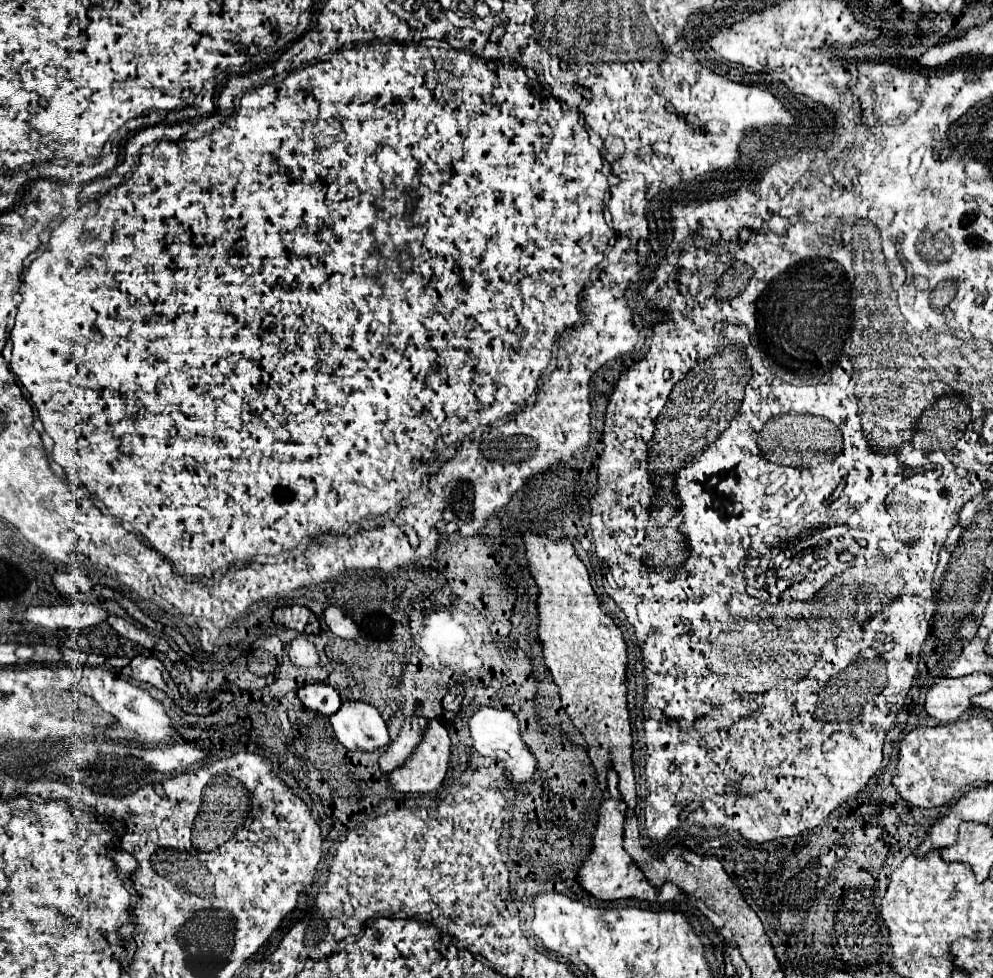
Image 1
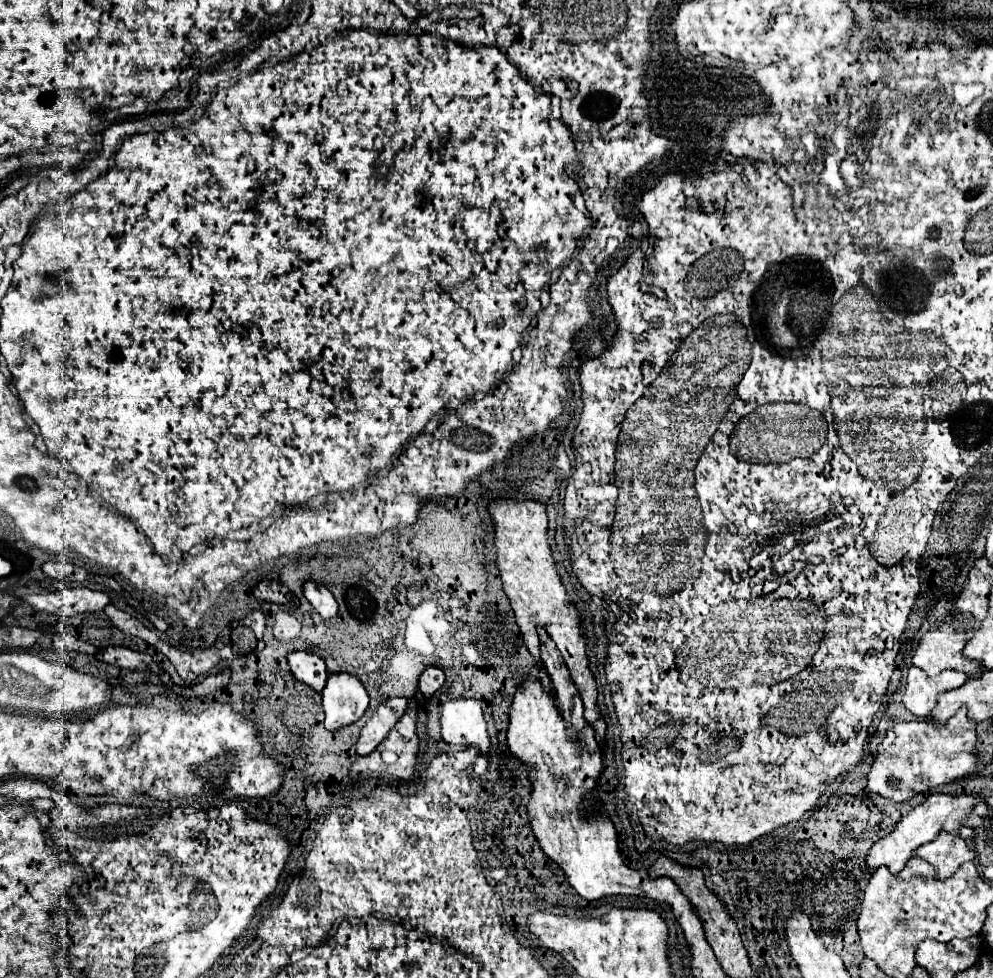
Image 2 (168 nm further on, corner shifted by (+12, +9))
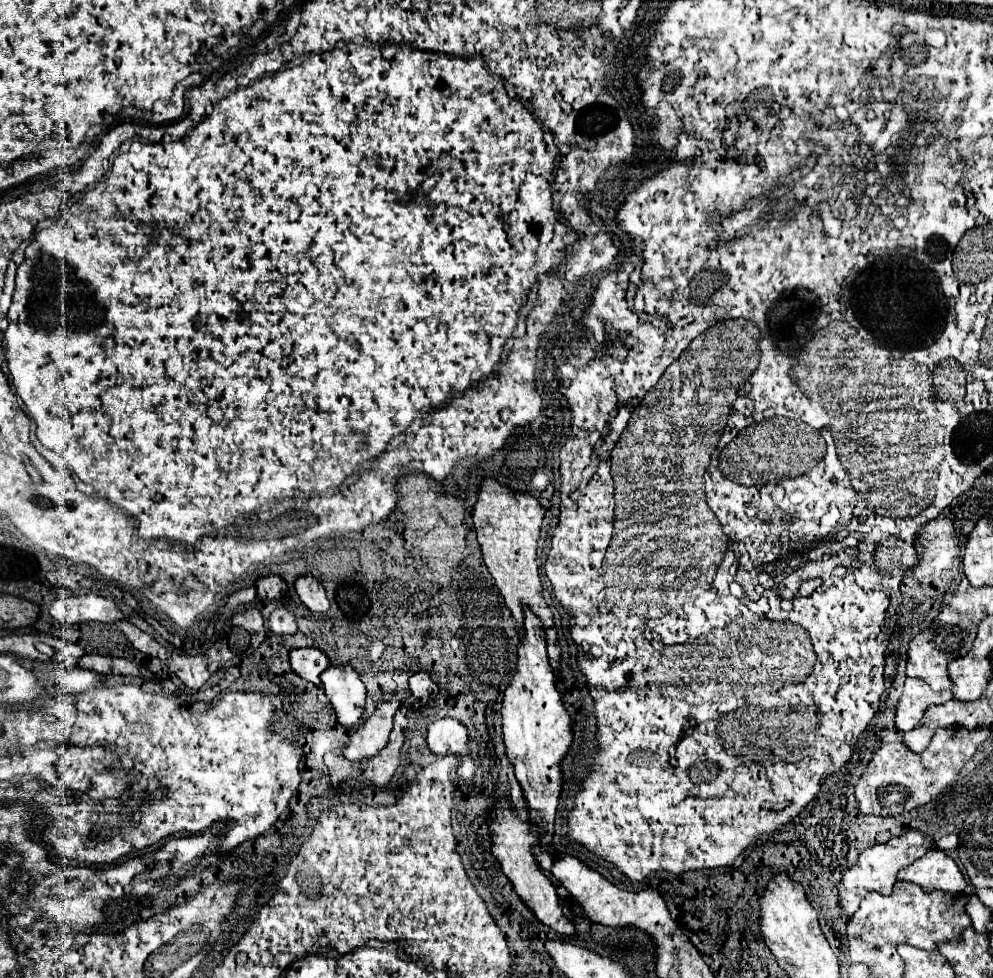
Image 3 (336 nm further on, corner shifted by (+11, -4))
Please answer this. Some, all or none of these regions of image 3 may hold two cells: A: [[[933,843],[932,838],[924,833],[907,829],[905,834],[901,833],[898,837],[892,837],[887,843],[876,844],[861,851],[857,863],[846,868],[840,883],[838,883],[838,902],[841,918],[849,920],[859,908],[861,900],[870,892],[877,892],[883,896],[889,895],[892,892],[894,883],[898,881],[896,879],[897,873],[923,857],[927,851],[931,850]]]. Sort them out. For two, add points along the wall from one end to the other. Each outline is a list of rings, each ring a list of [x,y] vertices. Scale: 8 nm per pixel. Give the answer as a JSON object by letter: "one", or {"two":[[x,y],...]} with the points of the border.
{"A":"one"}

